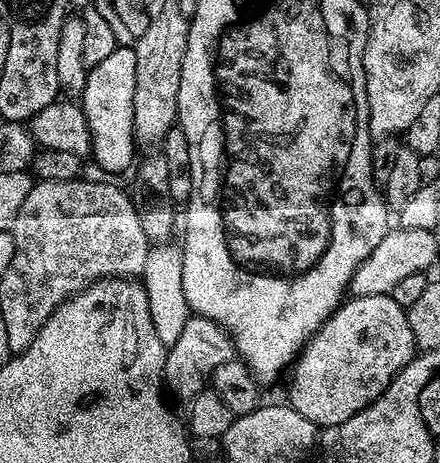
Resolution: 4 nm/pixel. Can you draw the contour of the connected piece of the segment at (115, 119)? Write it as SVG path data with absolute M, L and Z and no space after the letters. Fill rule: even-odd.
M117 45L110 56L89 69L82 95L84 115L92 137L91 161L97 162L106 172L119 176L124 174L123 170L128 170L131 166L133 169L138 158L134 136L134 80L137 76L135 49L132 46ZM120 66L124 66L124 110L120 110Z

